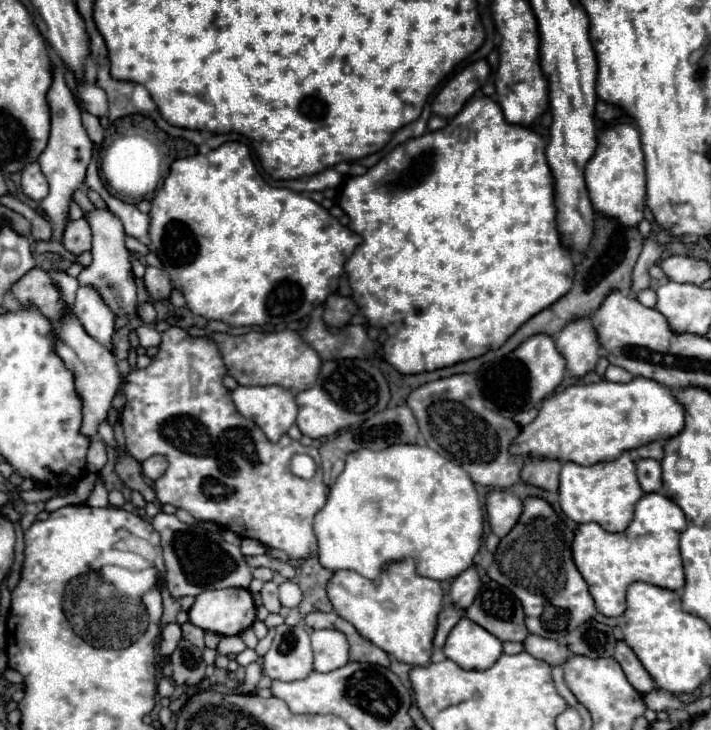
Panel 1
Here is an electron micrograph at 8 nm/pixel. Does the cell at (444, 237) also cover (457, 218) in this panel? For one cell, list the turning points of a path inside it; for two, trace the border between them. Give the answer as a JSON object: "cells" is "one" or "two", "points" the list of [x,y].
{"cells":"one","points":[[450,228]]}

